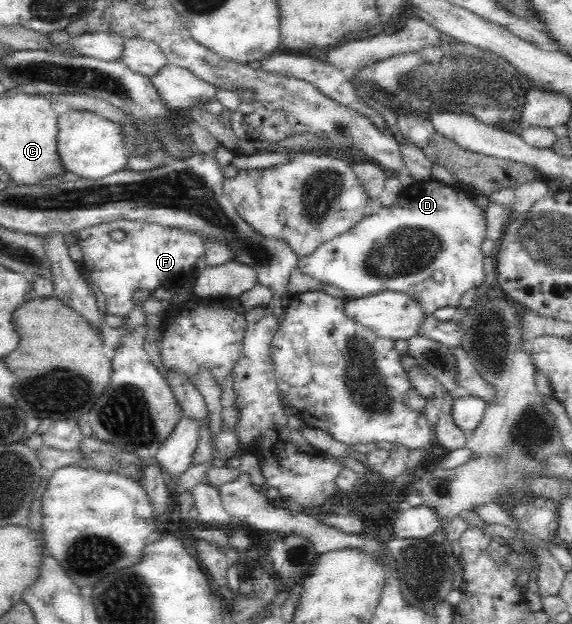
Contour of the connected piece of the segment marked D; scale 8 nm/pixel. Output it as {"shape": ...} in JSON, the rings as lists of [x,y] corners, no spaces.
{"shape":[[[430,177],[425,181],[419,181],[416,184],[412,184],[401,193],[400,198],[393,202],[390,206],[382,205],[376,214],[365,215],[354,228],[344,232],[328,242],[324,242],[317,246],[312,254],[299,257],[297,260],[297,267],[308,276],[317,280],[321,284],[326,286],[334,286],[344,291],[347,298],[364,298],[380,292],[392,290],[393,292],[400,292],[405,296],[409,296],[411,300],[417,302],[417,305],[421,308],[424,315],[433,314],[438,308],[444,308],[444,306],[458,307],[460,299],[464,292],[472,290],[472,288],[478,288],[484,282],[486,278],[486,272],[484,272],[484,256],[488,251],[492,250],[492,244],[489,243],[486,235],[487,230],[487,212],[482,209],[480,203],[476,203],[474,199],[474,191],[464,191],[456,188],[456,185],[448,185],[442,181]]]}

